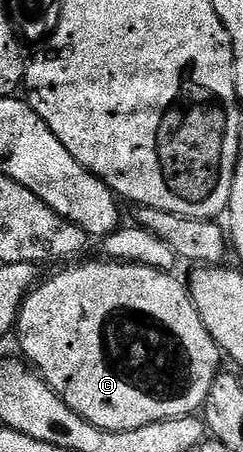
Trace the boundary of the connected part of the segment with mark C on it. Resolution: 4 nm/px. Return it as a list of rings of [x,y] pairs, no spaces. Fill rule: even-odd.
[[[98,259],[99,261],[83,261],[80,260],[78,263],[68,264],[66,267],[68,269],[63,269],[60,273],[55,273],[51,278],[46,281],[46,279],[40,280],[36,284],[35,288],[27,294],[25,300],[23,300],[23,306],[19,309],[19,319],[17,322],[17,340],[18,348],[21,350],[22,356],[26,358],[28,362],[37,370],[39,376],[46,381],[49,388],[51,388],[56,395],[60,397],[65,403],[69,405],[77,413],[77,415],[83,417],[88,422],[92,423],[93,426],[96,426],[102,430],[109,430],[110,432],[123,432],[127,430],[139,429],[139,427],[145,427],[145,425],[153,424],[155,422],[161,422],[167,419],[173,419],[177,417],[192,416],[196,414],[199,410],[202,410],[203,406],[207,404],[207,396],[209,391],[213,387],[215,382],[215,377],[221,371],[221,365],[219,365],[219,357],[221,358],[221,350],[217,342],[213,339],[213,335],[209,335],[209,331],[205,327],[205,323],[199,318],[199,312],[197,307],[191,302],[191,295],[186,284],[183,285],[181,282],[175,278],[175,275],[171,273],[162,273],[157,271],[153,267],[145,267],[144,265],[125,265],[121,261],[113,261],[110,259]]]

